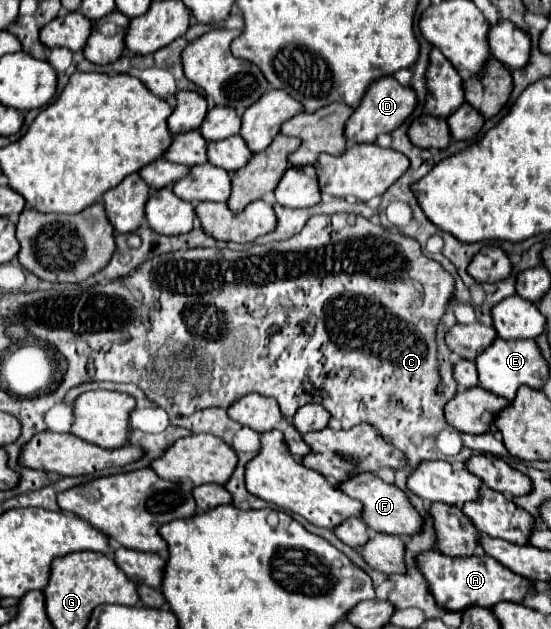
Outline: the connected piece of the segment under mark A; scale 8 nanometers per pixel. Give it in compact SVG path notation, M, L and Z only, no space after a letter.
M429 551L419 555L419 569L429 581L429 589L439 607L447 611L465 611L469 607L485 607L493 609L493 605L501 601L521 603L527 595L535 593L535 585L529 579L509 571L493 557L479 553L471 557L447 557L439 551Z

